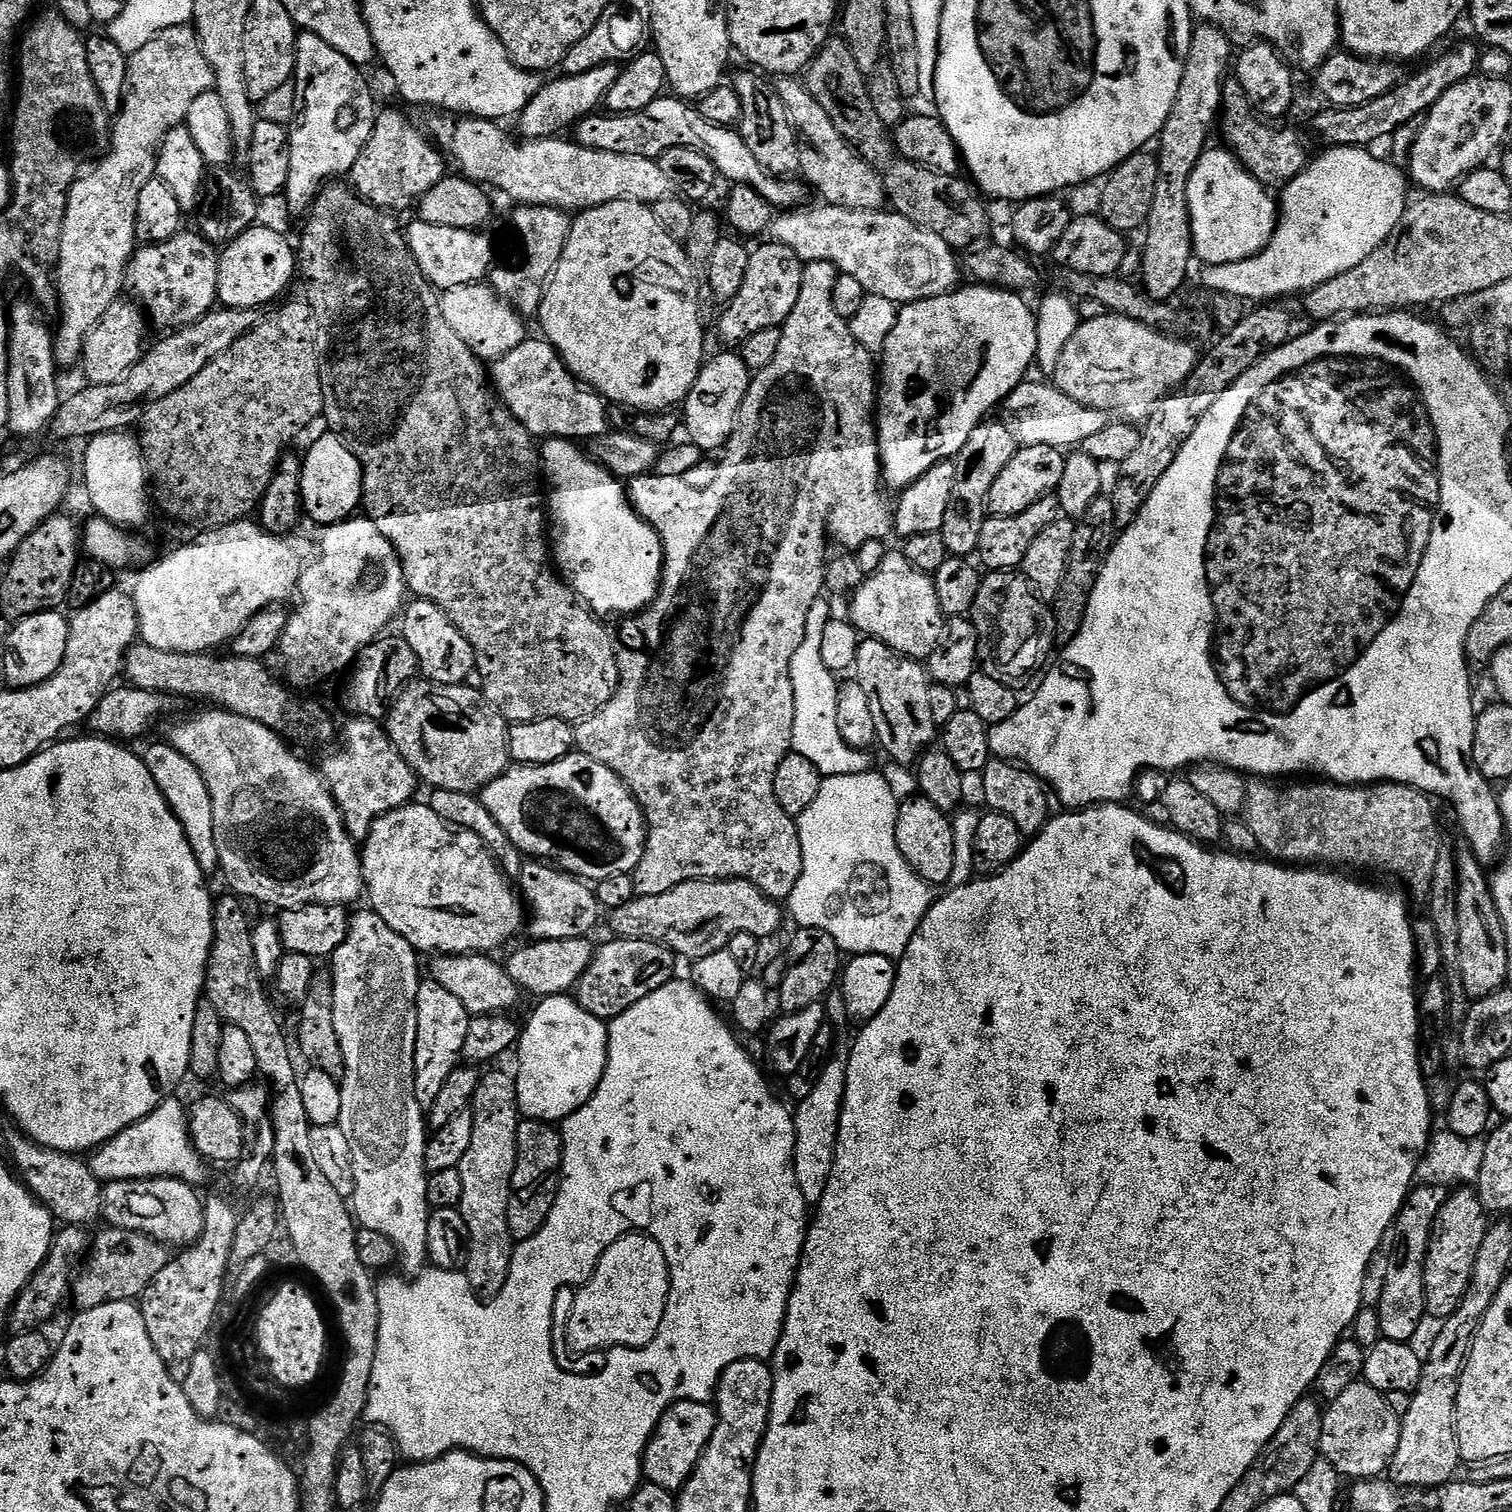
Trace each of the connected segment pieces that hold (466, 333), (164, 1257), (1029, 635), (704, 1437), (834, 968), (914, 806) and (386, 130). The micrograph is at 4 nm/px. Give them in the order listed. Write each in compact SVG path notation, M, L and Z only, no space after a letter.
M487 283L467 284L443 289L440 297L442 314L446 314L446 322L454 329L454 334L470 346L475 356L485 362L491 362L510 354L514 346L526 339L524 332L525 317L521 316L508 301L494 291Z
M104 1226L104 1229L94 1236L90 1255L83 1261L84 1269L81 1272L79 1269L78 1275L73 1279L71 1303L76 1303L75 1307L85 1312L94 1310L94 1306L102 1306L106 1302L139 1301L146 1286L154 1282L155 1276L162 1271L162 1266L168 1264L169 1259L169 1245L160 1244L141 1232Z
M1016 570L988 572L981 579L970 619L980 636L979 667L990 674L990 678L1017 682L1026 679L1031 672L1039 673L1049 663L1052 647L1058 644L1051 607Z
M678 1400L670 1405L644 1451L643 1479L654 1486L662 1486L667 1492L679 1493L698 1466L715 1429L716 1410L711 1403Z
M797 927L795 931L788 944L788 968L786 964L778 985L778 1008L784 1014L821 1003L825 999L823 996L837 987L842 976L840 947L826 930Z
M916 794L911 798L899 801L900 809L896 819L896 841L902 858L928 884L939 886L948 884L954 870L956 857L956 835L952 829L952 820L934 802Z
M388 108L385 112L383 109L377 115L374 130L350 173L351 187L356 189L361 198L376 208L401 214L444 179L445 153L421 132L396 108Z

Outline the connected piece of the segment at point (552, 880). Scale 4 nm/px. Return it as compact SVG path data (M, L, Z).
M524 862L520 865L518 883L518 892L528 915L526 928L532 931L532 940L588 938L593 935L591 932L595 930L596 923L599 920L601 923L602 909L593 885L570 872L548 862Z

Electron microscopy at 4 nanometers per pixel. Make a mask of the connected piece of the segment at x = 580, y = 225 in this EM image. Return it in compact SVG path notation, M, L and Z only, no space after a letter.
M615 200L609 204L603 204L597 208L585 208L573 219L572 229L570 230L570 238L566 242L566 246L562 250L562 258L556 263L556 268L552 271L551 277L544 289L544 297L540 303L540 311L538 313L538 321L540 320L540 328L542 331L543 339L547 340L548 343L556 347L556 352L559 356L564 359L564 364L567 366L572 375L580 381L581 384L589 387L594 392L599 392L604 397L605 401L611 402L613 405L625 404L628 408L636 408L632 410L639 410L644 414L664 414L675 406L683 405L684 401L688 399L690 390L694 386L694 382L698 378L701 368L706 363L706 355L704 356L704 324L700 321L700 288L696 285L696 272L697 269L694 267L691 260L688 259L688 254L685 245L681 241L670 238L670 234L666 234L666 230L662 226L662 222L658 222L656 215L652 213L651 207L646 204L640 204L637 200Z

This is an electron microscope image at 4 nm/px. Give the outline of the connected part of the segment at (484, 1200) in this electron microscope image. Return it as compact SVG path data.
M485 1071L470 1111L474 1118L474 1138L470 1138L470 1150L466 1150L466 1158L462 1158L459 1167L462 1174L459 1210L468 1227L468 1261L462 1271L477 1296L491 1298L506 1286L514 1251L514 1241L508 1233L508 1203L516 1161L516 1135L522 1119L516 1106L515 1075L511 1071Z

